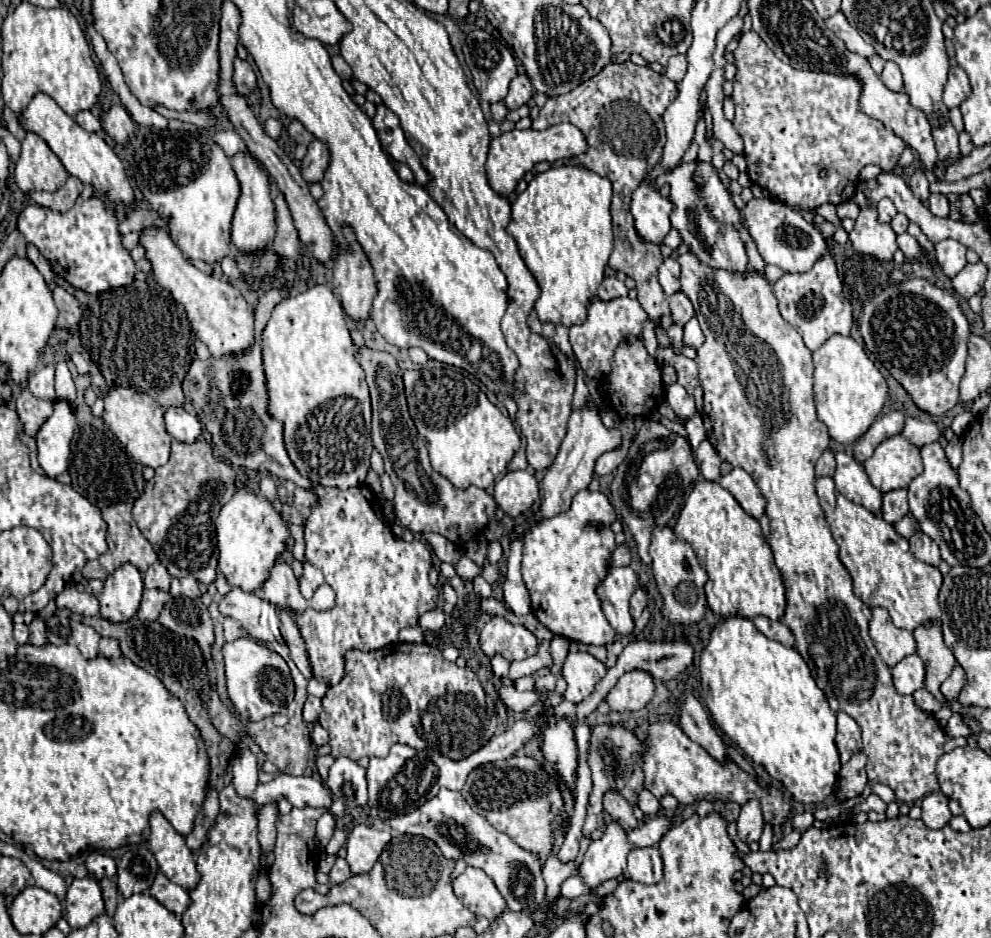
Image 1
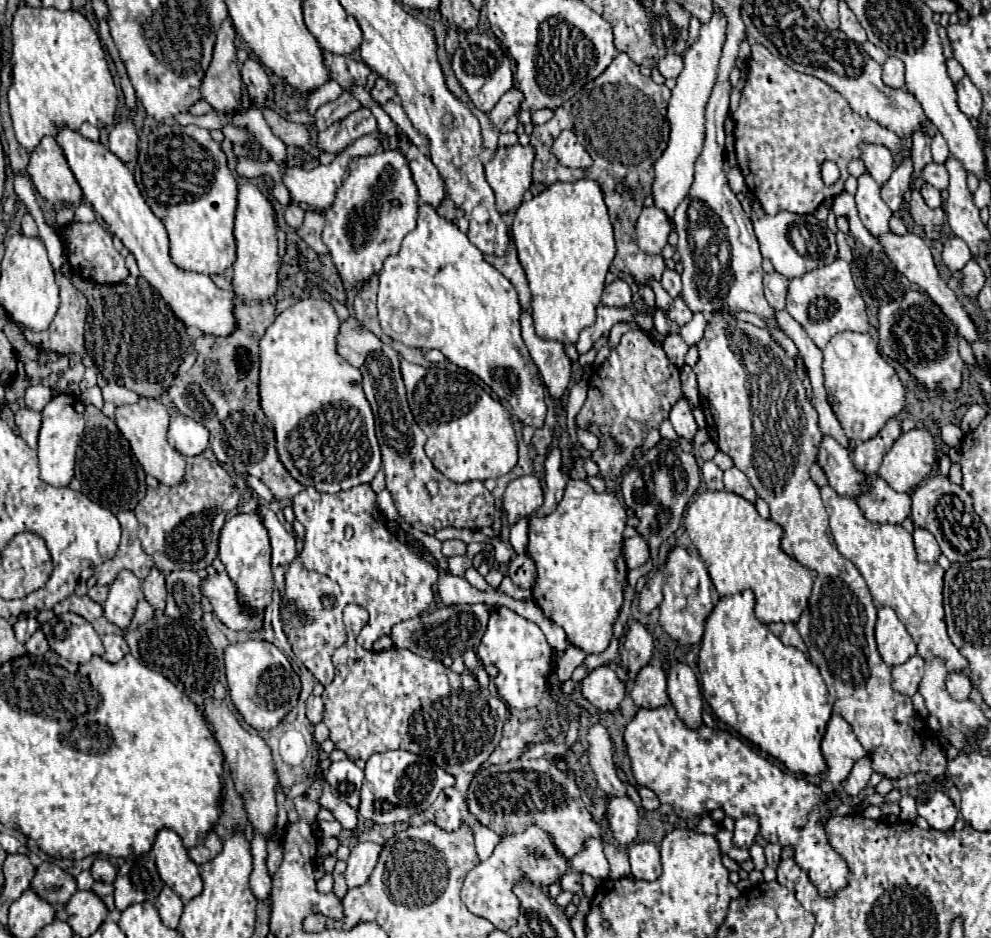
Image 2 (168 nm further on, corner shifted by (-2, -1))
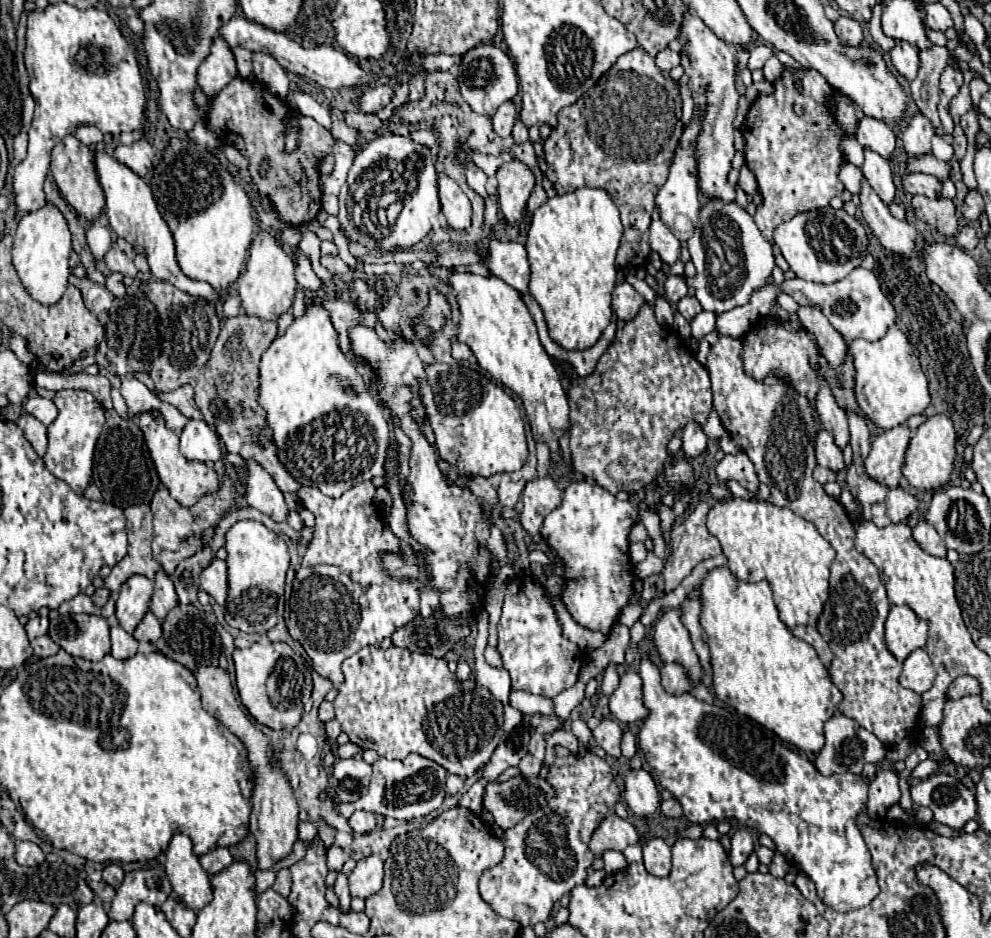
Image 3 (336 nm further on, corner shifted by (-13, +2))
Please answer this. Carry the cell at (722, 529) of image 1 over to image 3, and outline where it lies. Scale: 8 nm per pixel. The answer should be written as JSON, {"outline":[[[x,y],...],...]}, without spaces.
{"outline":[[[731,499],[711,507],[707,529],[719,539],[729,559],[729,569],[741,581],[767,579],[771,583],[781,621],[789,629],[797,625],[817,625],[823,605],[829,599],[829,569],[835,551],[813,523],[767,501]]]}

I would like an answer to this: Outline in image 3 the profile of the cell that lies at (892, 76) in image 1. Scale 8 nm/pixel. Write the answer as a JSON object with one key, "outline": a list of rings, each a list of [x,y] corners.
{"outline":[[[895,43],[895,47],[891,49],[891,61],[895,65],[895,69],[907,79],[913,81],[917,77],[919,71],[919,55],[917,49],[911,47],[911,43]]]}

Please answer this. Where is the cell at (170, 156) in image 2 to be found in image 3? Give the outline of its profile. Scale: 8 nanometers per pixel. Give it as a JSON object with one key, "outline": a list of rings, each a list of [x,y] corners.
{"outline":[[[199,121],[187,133],[187,139],[171,139],[151,179],[159,213],[175,239],[181,271],[189,279],[207,281],[215,291],[223,291],[237,281],[253,239],[251,201],[245,189],[219,163],[215,155],[219,145],[221,139],[207,129],[205,121]]]}

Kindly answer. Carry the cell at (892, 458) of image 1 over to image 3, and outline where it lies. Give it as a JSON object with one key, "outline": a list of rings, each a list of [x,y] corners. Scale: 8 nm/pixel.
{"outline":[[[933,415],[923,425],[919,425],[919,429],[913,433],[909,441],[907,461],[903,467],[903,475],[909,481],[909,485],[921,491],[931,491],[945,485],[955,467],[955,457],[957,457],[955,443],[957,443],[957,431],[949,417]]]}

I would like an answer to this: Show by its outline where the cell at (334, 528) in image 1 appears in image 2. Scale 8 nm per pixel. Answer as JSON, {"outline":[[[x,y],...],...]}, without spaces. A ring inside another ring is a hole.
{"outline":[[[360,484],[336,494],[324,494],[308,486],[294,496],[294,514],[306,528],[306,538],[304,550],[288,566],[280,612],[296,658],[322,686],[328,686],[334,676],[332,652],[346,642],[342,622],[344,606],[360,604],[368,610],[370,620],[358,634],[358,644],[372,650],[378,638],[390,636],[394,624],[418,618],[432,604],[432,584],[438,580],[438,568],[428,562],[420,550],[408,548],[390,534],[386,518],[376,508],[376,494],[370,484]],[[346,526],[354,528],[350,538],[344,536]],[[322,594],[336,598],[332,610],[322,608]]]}

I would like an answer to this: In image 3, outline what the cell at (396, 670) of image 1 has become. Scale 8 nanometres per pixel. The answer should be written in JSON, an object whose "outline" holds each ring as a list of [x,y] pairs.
{"outline":[[[363,647],[359,653],[345,659],[343,675],[345,681],[333,701],[335,719],[341,723],[351,743],[361,749],[375,749],[387,759],[403,759],[409,753],[417,753],[439,763],[449,773],[471,777],[489,761],[503,739],[503,705],[473,681],[457,681],[443,659],[399,647],[389,647],[387,651],[381,647]]]}

